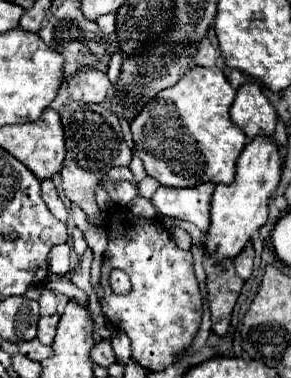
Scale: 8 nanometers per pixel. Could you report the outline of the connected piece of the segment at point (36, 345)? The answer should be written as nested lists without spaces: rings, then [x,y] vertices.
[[[35,338],[35,340],[29,340],[29,342],[21,342],[21,344],[19,344],[19,352],[21,352],[23,356],[35,360],[35,362],[43,362],[43,360],[47,360],[47,358],[51,356],[53,350],[51,350],[51,346],[43,346],[43,344]]]

